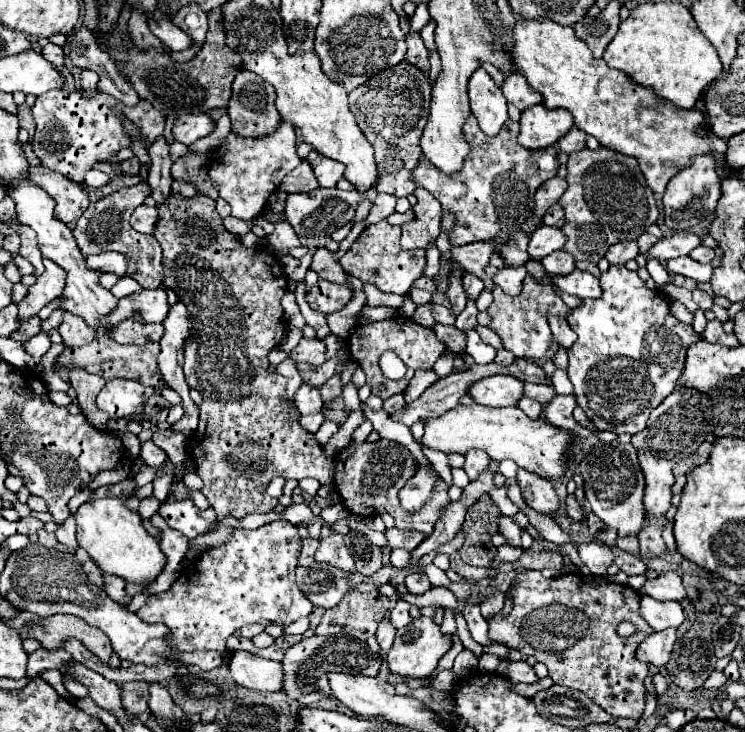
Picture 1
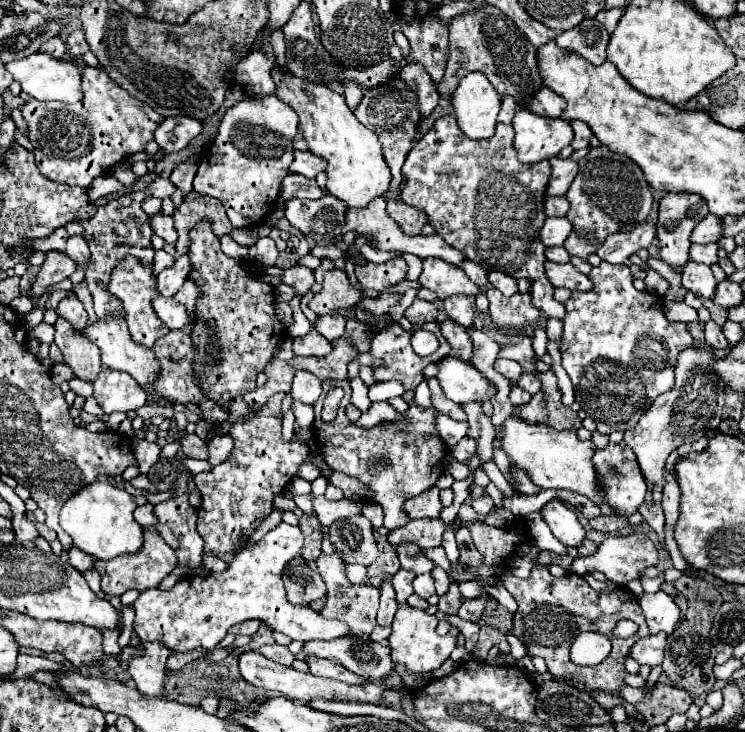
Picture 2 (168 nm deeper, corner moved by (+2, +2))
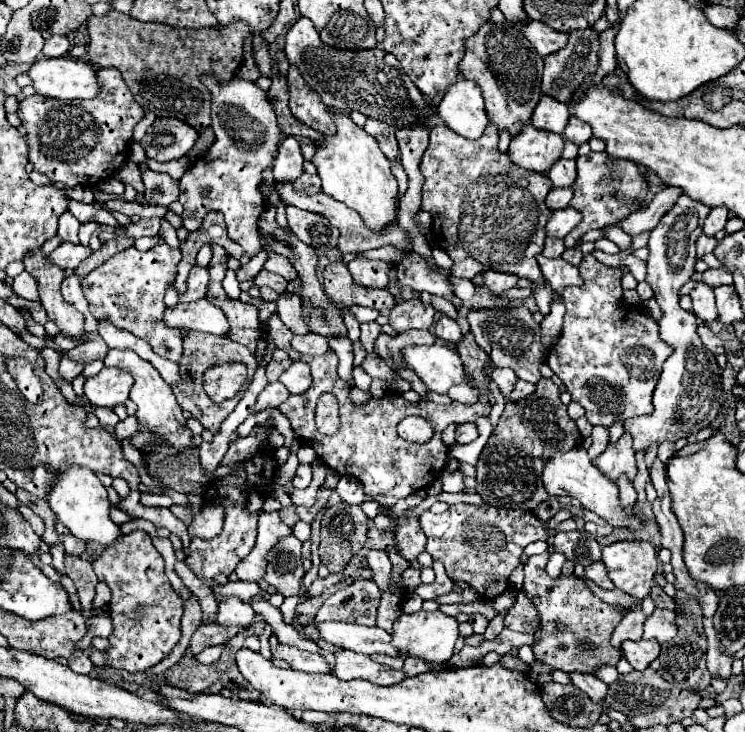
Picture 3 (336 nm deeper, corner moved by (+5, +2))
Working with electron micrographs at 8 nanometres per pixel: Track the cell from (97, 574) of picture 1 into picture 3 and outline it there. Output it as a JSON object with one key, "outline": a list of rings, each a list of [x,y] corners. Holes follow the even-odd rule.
{"outline":[[[63,534],[63,536],[61,536],[61,542],[63,542],[67,554],[79,556],[81,552],[85,552],[85,542],[81,542],[79,538],[75,538],[75,536],[71,536],[71,534]]]}

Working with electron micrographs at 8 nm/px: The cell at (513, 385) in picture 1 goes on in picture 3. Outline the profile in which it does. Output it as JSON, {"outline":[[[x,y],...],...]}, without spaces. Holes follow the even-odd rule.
{"outline":[[[441,340],[431,346],[407,346],[401,354],[429,390],[445,394],[451,386],[465,380],[461,358]]]}

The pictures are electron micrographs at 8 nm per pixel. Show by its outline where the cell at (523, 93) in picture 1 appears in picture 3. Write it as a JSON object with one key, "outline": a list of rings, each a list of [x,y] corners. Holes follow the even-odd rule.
{"outline":[[[543,96],[533,112],[531,124],[539,130],[563,134],[567,120],[569,120],[569,106],[557,104],[557,100],[549,100],[549,96]]]}

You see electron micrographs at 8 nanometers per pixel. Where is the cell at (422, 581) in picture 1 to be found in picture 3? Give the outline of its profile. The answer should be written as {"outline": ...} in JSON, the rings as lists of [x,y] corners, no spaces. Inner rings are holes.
{"outline":[[[411,514],[407,522],[399,526],[399,530],[395,532],[395,542],[397,542],[397,550],[405,560],[417,558],[417,554],[425,548],[425,534],[419,526],[419,516]]]}

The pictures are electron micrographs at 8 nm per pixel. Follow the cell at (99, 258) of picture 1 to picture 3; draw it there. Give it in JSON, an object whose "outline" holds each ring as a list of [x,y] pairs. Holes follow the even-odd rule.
{"outline":[[[63,212],[63,214],[59,216],[59,230],[57,230],[57,236],[59,236],[63,242],[79,244],[79,238],[77,238],[79,226],[81,226],[81,222],[79,222],[71,212]]]}

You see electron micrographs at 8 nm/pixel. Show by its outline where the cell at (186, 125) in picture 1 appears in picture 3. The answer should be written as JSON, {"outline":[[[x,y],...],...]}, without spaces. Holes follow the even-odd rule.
{"outline":[[[157,118],[139,144],[147,158],[169,162],[183,158],[193,148],[197,136],[195,128],[177,118]]]}

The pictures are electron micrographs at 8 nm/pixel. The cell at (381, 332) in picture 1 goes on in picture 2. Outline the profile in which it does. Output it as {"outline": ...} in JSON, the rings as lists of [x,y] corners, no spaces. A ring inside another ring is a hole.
{"outline":[[[390,322],[384,330],[374,332],[374,334],[372,334],[372,338],[370,338],[370,354],[372,354],[374,358],[380,358],[380,360],[384,360],[384,362],[386,362],[386,366],[382,366],[382,368],[374,366],[374,368],[372,368],[372,372],[374,372],[374,378],[376,378],[378,382],[398,380],[398,382],[402,382],[402,384],[404,384],[404,388],[406,388],[406,390],[414,390],[414,388],[424,380],[422,370],[424,370],[430,362],[438,362],[438,360],[442,360],[444,356],[448,356],[448,354],[450,354],[450,350],[452,350],[452,348],[450,348],[448,340],[442,336],[442,332],[440,332],[440,324],[438,324],[438,322],[424,322],[424,324],[412,326],[412,330],[410,330],[410,332],[408,332],[408,330],[404,330],[398,322]],[[416,330],[430,330],[430,332],[434,332],[434,334],[436,334],[436,338],[438,338],[438,342],[440,342],[440,348],[438,348],[432,356],[422,358],[422,356],[418,356],[418,354],[412,350],[412,346],[410,346],[410,336],[412,336]]]}

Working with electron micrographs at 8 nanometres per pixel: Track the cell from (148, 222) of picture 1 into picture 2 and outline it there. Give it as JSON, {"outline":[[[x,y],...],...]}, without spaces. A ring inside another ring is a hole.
{"outline":[[[156,212],[154,216],[148,218],[148,222],[150,222],[150,228],[152,228],[152,232],[156,236],[164,238],[168,244],[174,244],[176,242],[178,234],[176,234],[176,228],[174,228],[174,220],[170,216],[166,216],[162,212]]]}

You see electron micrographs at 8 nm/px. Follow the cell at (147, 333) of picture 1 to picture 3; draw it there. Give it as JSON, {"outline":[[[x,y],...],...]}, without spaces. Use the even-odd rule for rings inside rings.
{"outline":[[[163,240],[147,252],[141,252],[137,248],[127,248],[117,252],[105,264],[95,268],[81,280],[85,298],[89,300],[91,314],[97,320],[109,320],[113,326],[127,330],[137,338],[147,340],[159,356],[179,364],[183,354],[181,330],[169,328],[163,320],[163,310],[165,310],[163,296],[167,286],[175,282],[179,262],[181,262],[181,252],[171,248]]]}

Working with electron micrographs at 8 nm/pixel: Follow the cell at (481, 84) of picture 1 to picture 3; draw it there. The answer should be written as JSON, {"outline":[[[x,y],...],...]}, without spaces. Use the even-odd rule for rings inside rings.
{"outline":[[[473,80],[455,82],[439,102],[437,114],[453,132],[469,140],[477,140],[489,124],[481,88],[479,84],[473,84]]]}

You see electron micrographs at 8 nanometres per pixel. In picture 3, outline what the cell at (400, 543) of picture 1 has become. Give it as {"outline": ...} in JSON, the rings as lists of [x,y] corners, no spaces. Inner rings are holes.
{"outline":[[[453,504],[443,514],[425,510],[421,514],[421,528],[427,536],[425,550],[445,564],[447,576],[453,582],[467,582],[479,596],[489,600],[495,600],[509,590],[509,576],[519,566],[519,556],[527,544],[543,540],[551,546],[555,534],[577,530],[573,518],[549,528],[547,522],[539,520],[531,510],[503,510],[471,504]]]}

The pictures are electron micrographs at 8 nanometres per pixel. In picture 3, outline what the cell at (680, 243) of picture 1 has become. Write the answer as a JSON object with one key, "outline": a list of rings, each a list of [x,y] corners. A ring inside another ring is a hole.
{"outline":[[[715,206],[711,208],[707,220],[705,220],[705,226],[703,226],[703,232],[709,234],[709,236],[715,236],[719,230],[725,228],[725,222],[727,222],[727,214],[729,210],[725,206]]]}

